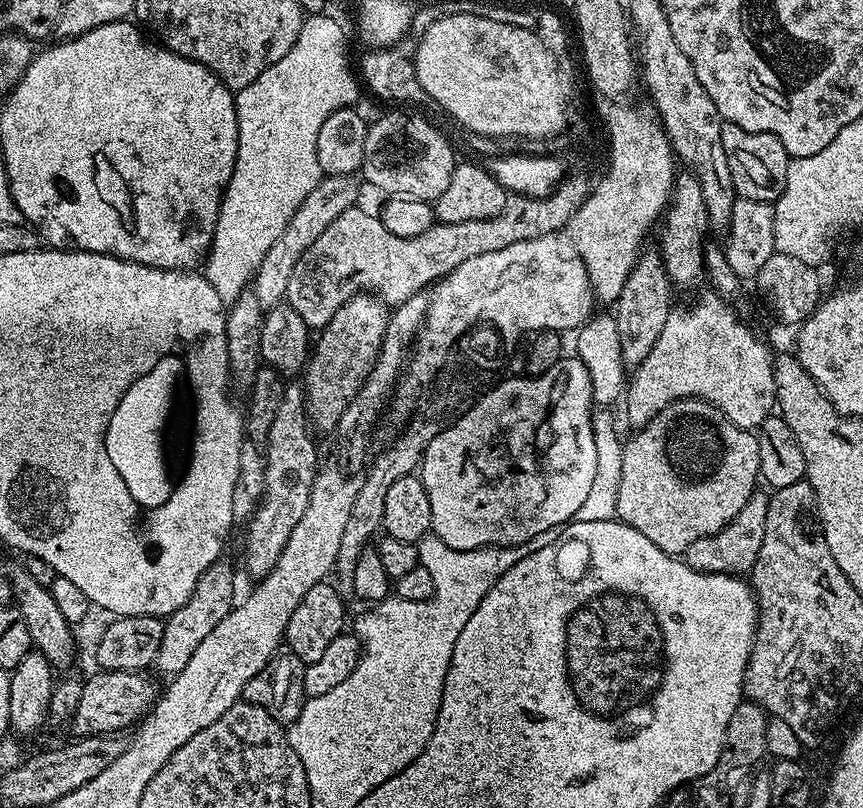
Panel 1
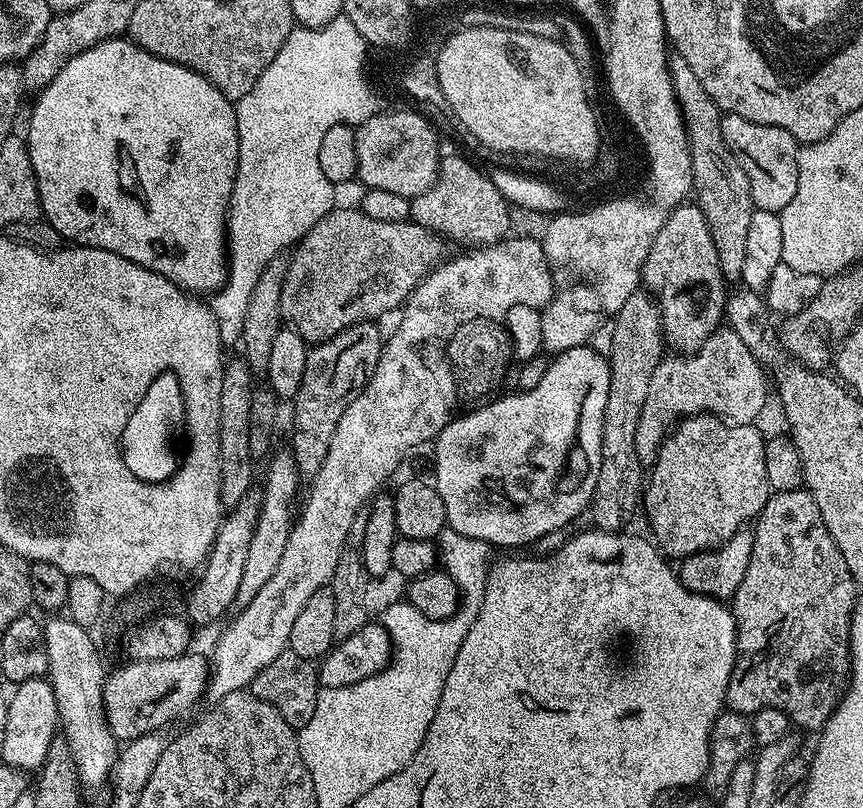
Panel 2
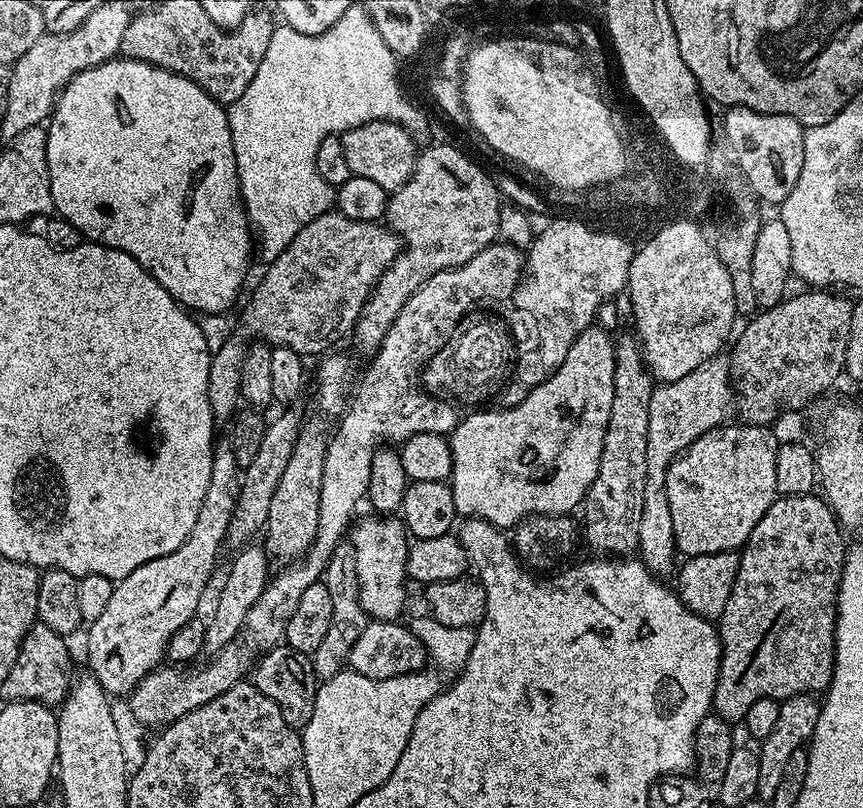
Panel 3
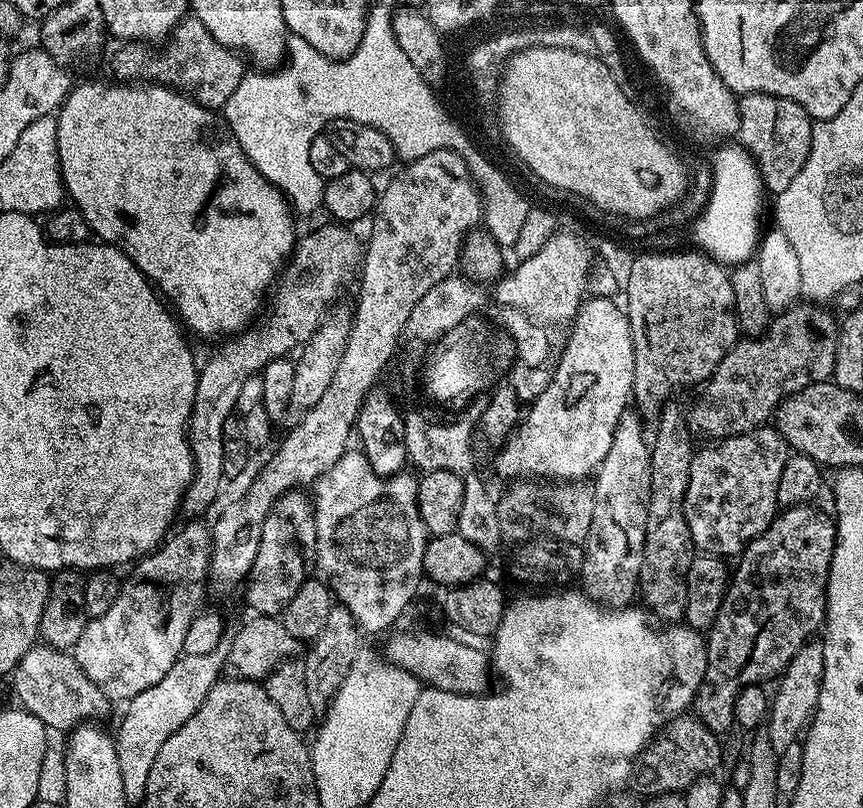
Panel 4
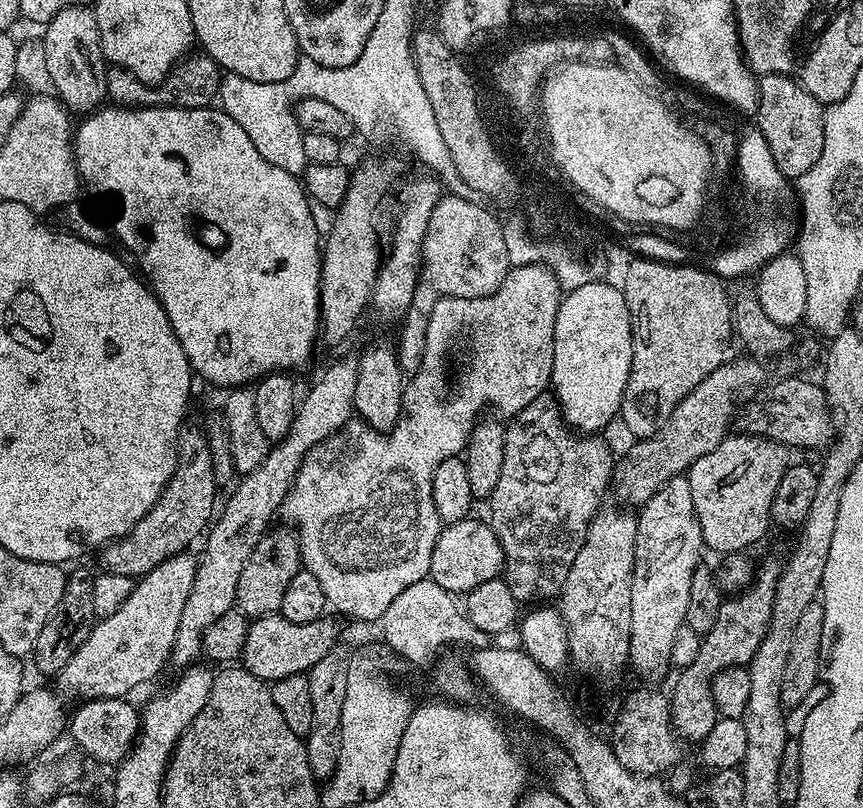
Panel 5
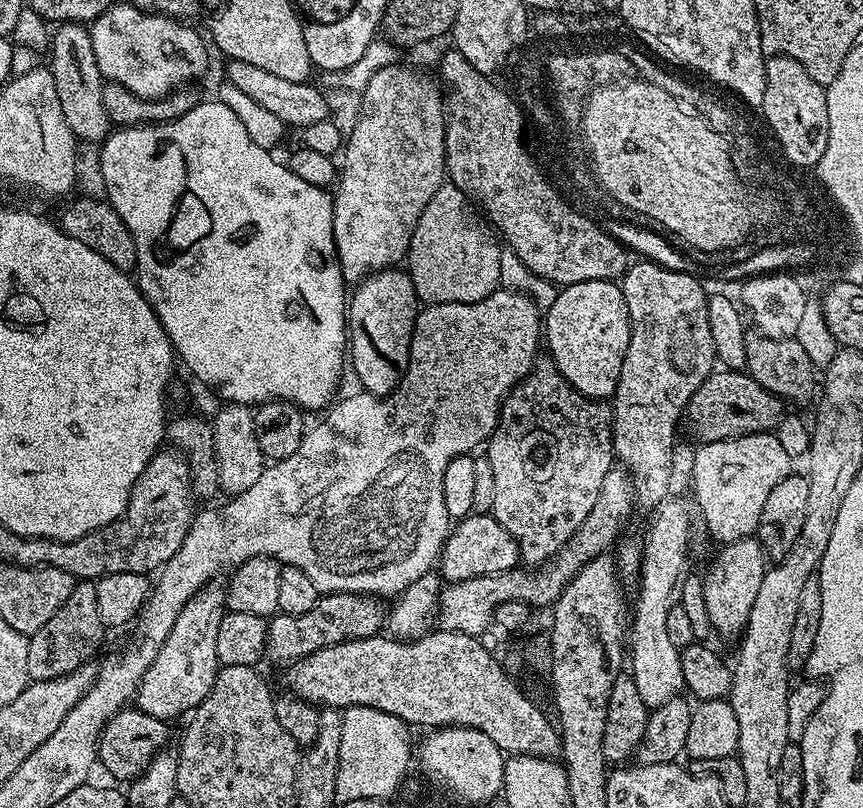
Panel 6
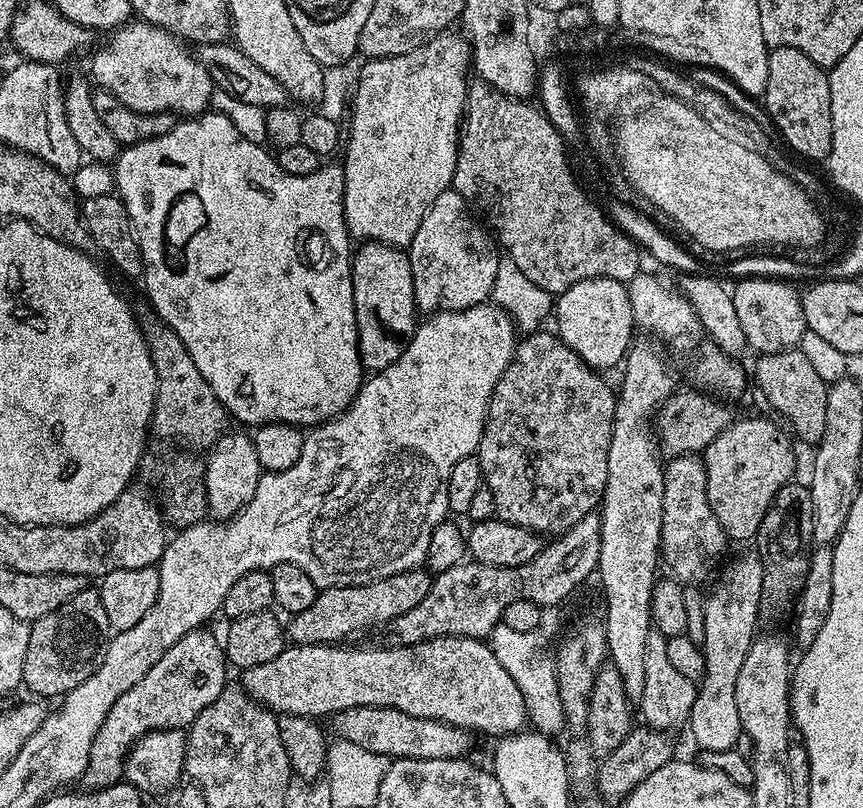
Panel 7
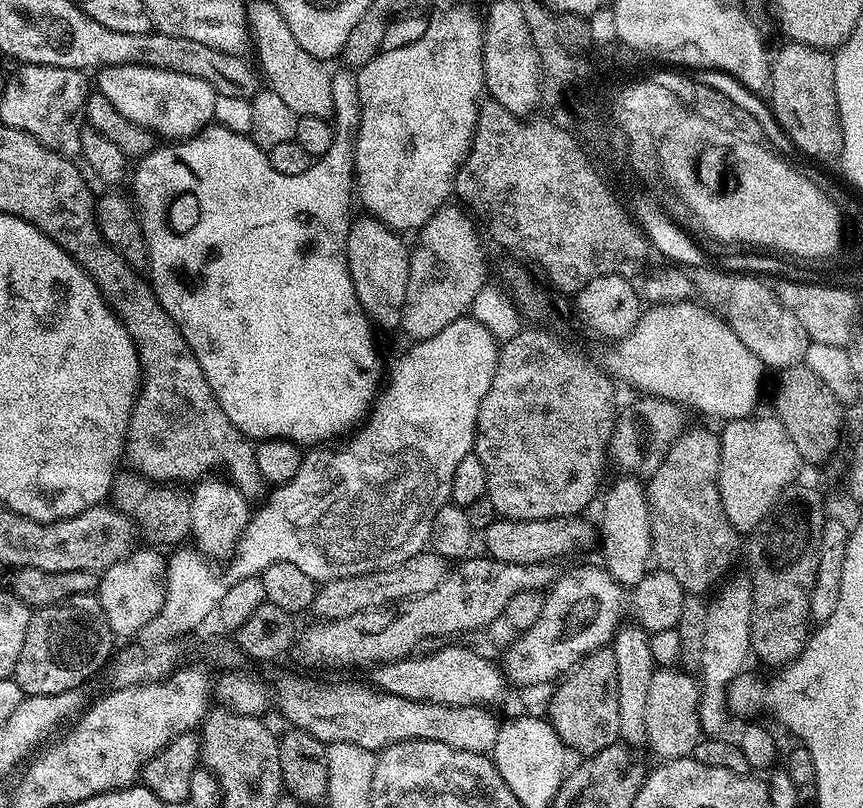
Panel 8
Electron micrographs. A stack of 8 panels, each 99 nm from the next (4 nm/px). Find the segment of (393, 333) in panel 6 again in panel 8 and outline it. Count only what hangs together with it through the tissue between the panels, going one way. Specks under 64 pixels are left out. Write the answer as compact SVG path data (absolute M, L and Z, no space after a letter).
M373 216L356 217L347 232L347 266L360 304L380 327L397 329L409 278L409 247L393 229Z

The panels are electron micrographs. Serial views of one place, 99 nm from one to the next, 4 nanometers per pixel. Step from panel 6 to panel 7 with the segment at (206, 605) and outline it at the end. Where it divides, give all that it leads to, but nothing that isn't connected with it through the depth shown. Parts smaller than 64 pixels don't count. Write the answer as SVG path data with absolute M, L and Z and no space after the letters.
M201 626L193 632L187 632L182 639L174 642L174 646L170 646L170 650L166 650L166 654L162 654L162 658L158 658L156 665L137 684L130 686L130 690L126 690L126 694L122 694L122 698L114 702L110 714L106 714L98 730L95 742L92 743L88 768L82 777L85 789L109 788L111 784L121 783L124 780L124 760L137 740L142 739L147 732L161 732L167 728L187 729L194 722L194 718L198 718L198 714L202 714L202 710L206 710L206 706L210 706L210 702L214 702L214 698L222 694L229 669L226 667L221 641L214 633L207 632L208 630Z

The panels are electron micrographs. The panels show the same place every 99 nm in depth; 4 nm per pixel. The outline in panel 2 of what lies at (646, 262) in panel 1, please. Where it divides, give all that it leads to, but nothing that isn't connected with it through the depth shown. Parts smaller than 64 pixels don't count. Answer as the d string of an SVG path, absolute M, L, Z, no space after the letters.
M638 290L634 294L630 294L630 298L626 298L626 303L622 305L622 310L618 310L614 319L611 321L614 330L614 338L610 338L610 350L606 354L608 365L610 366L610 394L606 398L606 410L604 411L604 425L602 426L602 458L598 461L598 467L594 472L594 485L591 489L592 502L590 505L590 513L592 512L592 520L597 529L600 530L620 530L625 527L624 523L632 516L632 511L637 511L638 501L642 496L642 465L638 454L634 450L634 434L638 430L638 414L642 414L642 405L646 402L646 393L650 390L650 378L654 378L654 370L660 364L662 357L665 355L666 341L664 339L664 330L660 321L660 308L657 301L653 299L647 291Z

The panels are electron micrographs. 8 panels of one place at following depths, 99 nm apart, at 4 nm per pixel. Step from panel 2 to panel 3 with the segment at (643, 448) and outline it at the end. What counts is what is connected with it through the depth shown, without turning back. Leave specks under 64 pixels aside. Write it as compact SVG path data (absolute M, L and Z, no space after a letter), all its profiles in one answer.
M720 354L698 366L696 370L691 370L684 378L657 383L652 389L650 418L646 430L646 490L642 498L642 522L638 526L638 556L655 576L667 577L667 572L671 573L678 564L674 518L670 514L670 502L666 498L668 467L698 437L723 425L731 417L728 416L731 412L733 415L732 369L729 361Z

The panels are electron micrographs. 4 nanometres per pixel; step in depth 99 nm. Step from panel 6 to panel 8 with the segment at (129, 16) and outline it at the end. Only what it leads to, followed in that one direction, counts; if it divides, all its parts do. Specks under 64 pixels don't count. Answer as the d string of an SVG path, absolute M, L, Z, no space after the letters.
M141 64L102 68L97 76L100 77L94 80L95 87L116 107L122 118L130 118L130 122L150 129L165 141L189 139L213 123L217 95L202 78L190 78L190 74L147 68Z

